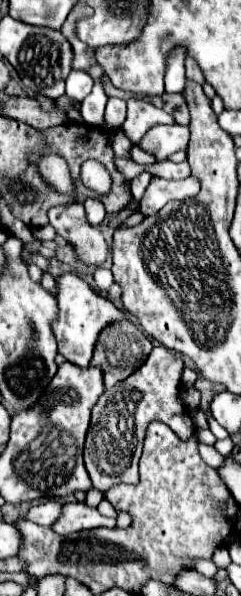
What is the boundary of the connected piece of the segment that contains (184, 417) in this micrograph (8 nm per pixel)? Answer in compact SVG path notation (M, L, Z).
M153 347L147 361L129 379L105 389L101 399L93 407L91 425L85 439L85 467L95 489L105 493L117 483L139 483L139 457L143 449L145 429L151 421L169 425L181 439L189 439L195 433L191 417L179 399L183 373L183 357L165 347Z

